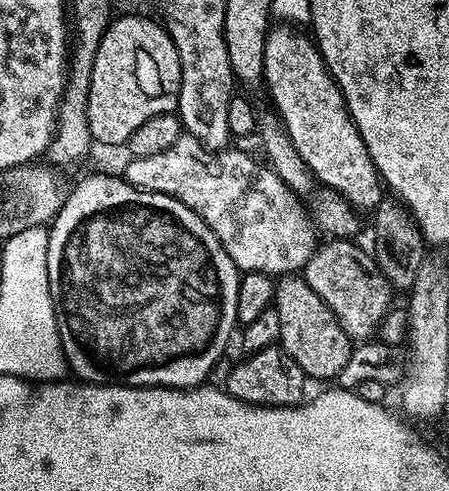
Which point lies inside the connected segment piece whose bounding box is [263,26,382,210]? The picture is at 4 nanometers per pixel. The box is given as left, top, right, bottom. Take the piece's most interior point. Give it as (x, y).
(305, 97)

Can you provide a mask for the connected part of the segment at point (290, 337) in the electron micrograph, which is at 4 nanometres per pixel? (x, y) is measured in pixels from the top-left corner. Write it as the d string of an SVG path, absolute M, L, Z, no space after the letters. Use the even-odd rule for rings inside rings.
M284 274L279 277L275 283L274 306L278 310L278 319L282 322L278 341L279 347L284 348L286 354L290 354L290 358L294 358L294 362L298 362L298 366L302 366L305 377L312 379L313 376L316 380L330 379L328 381L336 378L346 366L354 344L353 341L349 340L346 330L342 330L338 318L334 318L330 306L326 306L326 302L322 302L322 298L318 298L318 294L314 294L314 290L310 290L310 286L304 281L303 275Z

